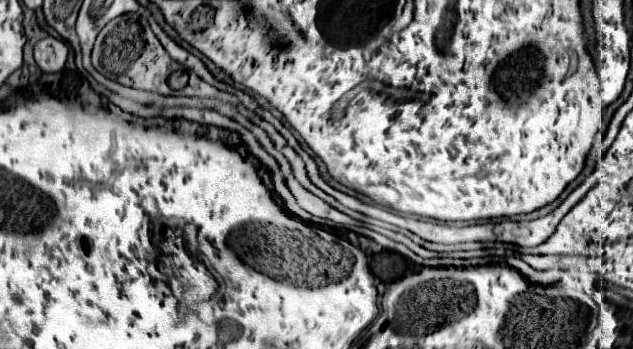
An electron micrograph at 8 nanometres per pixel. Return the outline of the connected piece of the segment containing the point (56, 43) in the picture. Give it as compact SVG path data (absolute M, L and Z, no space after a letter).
M39 40L33 46L33 58L43 72L59 72L65 68L69 48L61 40Z

